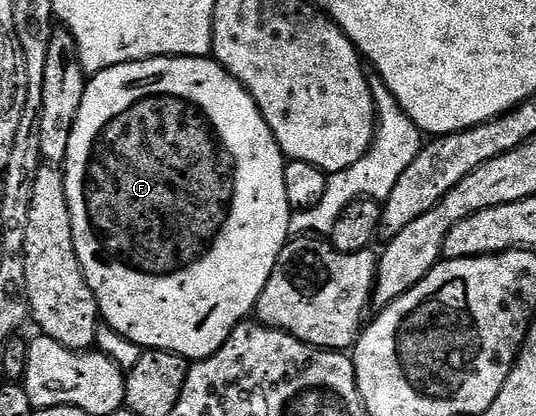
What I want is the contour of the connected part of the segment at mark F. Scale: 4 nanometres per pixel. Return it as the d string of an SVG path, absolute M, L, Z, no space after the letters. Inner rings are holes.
M214 57L150 58L117 64L113 68L105 68L100 74L90 75L77 120L73 124L73 136L69 136L63 179L69 200L69 216L73 220L73 244L77 260L97 300L102 321L133 344L148 350L168 350L188 360L208 358L219 351L231 337L231 331L254 311L289 241L293 211L289 196L285 196L286 167L281 148L269 124L261 116L253 96Z

